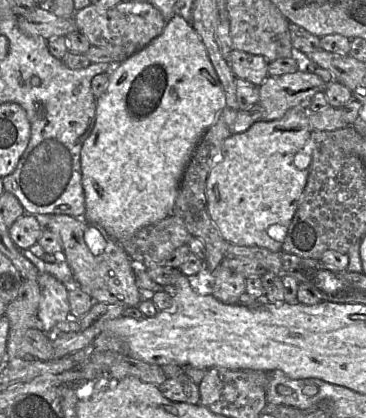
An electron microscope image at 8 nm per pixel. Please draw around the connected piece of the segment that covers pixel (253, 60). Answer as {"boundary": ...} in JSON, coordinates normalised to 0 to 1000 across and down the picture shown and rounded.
{"boundary":[[[634,120],[623,148],[639,179],[694,203],[710,206],[735,182],[732,148],[710,132],[694,132],[658,120]]]}

